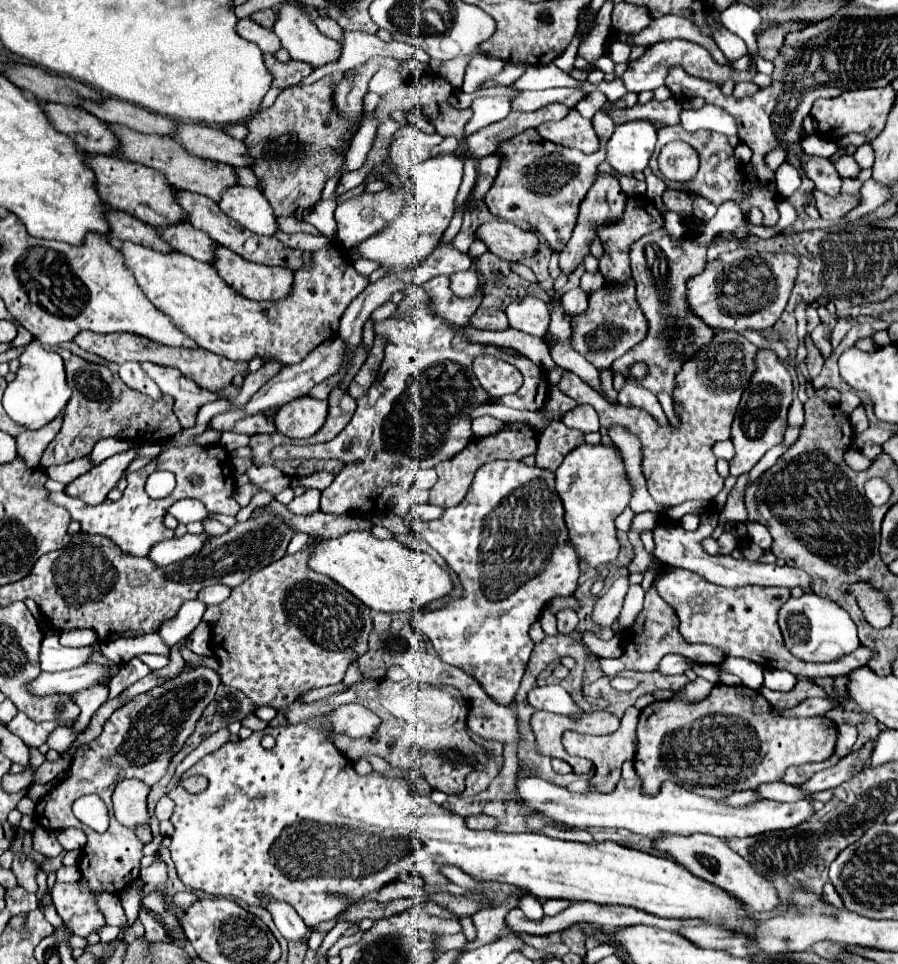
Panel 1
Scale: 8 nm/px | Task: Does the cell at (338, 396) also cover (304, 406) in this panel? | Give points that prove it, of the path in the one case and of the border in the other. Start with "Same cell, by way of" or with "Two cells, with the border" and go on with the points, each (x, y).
Two cells, with the border (301, 442), (315, 435), (325, 424), (328, 415), (327, 400)

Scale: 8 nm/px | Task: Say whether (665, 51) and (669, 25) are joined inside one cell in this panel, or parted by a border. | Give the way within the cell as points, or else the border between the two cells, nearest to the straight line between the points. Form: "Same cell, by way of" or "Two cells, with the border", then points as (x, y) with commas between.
Two cells, with the border (647, 48), (661, 41), (673, 39), (692, 41), (704, 47), (719, 65), (730, 65), (736, 71), (743, 71)

